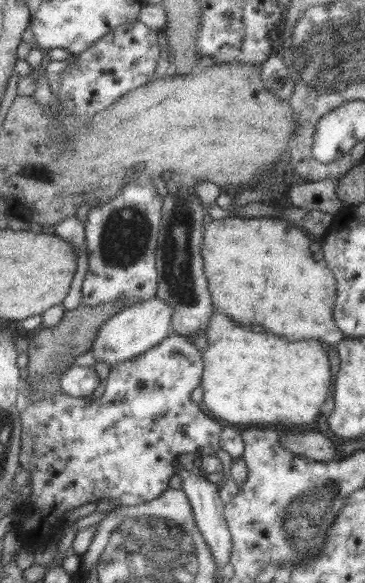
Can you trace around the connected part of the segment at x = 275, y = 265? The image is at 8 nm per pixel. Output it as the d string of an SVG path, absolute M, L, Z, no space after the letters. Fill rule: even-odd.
M232 216L231 218L221 218L221 220L212 220L209 223L203 224L203 242L201 242L201 248L199 248L199 255L203 259L203 271L207 282L209 282L209 295L212 302L212 306L215 310L219 308L220 313L226 315L230 320L235 322L241 322L241 324L235 324L239 326L249 327L249 325L258 325L263 327L265 331L277 336L283 336L287 340L313 340L319 341L327 345L337 345L345 336L341 333L341 330L337 329L335 322L332 318L332 305L336 298L335 278L333 273L327 267L325 263L322 250L320 247L319 239L314 239L309 236L300 227L295 227L281 219L276 217L254 217L251 219L245 219L244 217Z

